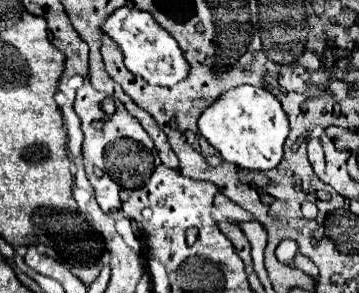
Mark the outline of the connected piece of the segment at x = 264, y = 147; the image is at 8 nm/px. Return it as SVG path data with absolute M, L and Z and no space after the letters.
M238 86L224 92L212 106L204 108L198 120L198 128L200 128L200 134L208 140L208 144L220 152L222 160L232 162L246 170L256 170L256 172L266 172L280 164L282 154L284 154L284 142L290 134L288 114L282 110L282 104L268 90L256 88L256 86Z

